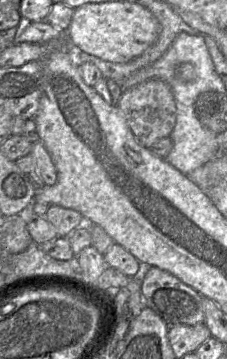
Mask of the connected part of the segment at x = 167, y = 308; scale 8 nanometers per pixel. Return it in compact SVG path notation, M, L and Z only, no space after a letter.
M155 266L146 267L141 273L141 292L145 305L159 315L168 326L205 323L203 296L165 270Z

